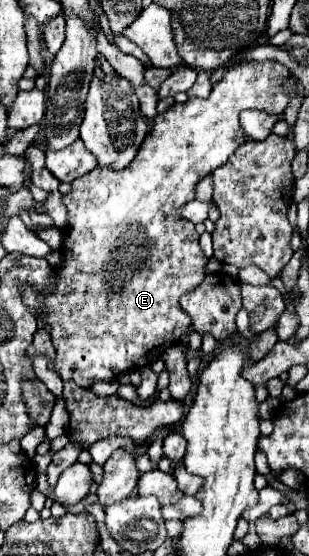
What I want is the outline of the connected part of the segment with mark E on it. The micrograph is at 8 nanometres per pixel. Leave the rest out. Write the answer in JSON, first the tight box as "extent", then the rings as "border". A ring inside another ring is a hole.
{"extent":[18,60,290,388],"border":[[[274,60],[238,64],[212,88],[208,98],[190,98],[186,104],[176,104],[170,112],[158,114],[134,162],[124,170],[96,166],[72,182],[72,190],[62,196],[62,204],[68,210],[68,224],[62,242],[62,264],[54,270],[52,284],[42,292],[42,288],[30,282],[18,282],[28,310],[52,326],[50,336],[56,350],[54,372],[64,382],[72,380],[80,388],[92,388],[96,380],[118,380],[128,370],[150,366],[154,362],[154,350],[160,354],[182,342],[190,332],[192,320],[182,312],[178,300],[202,284],[208,258],[200,250],[194,224],[180,218],[178,210],[194,200],[196,184],[220,168],[248,140],[238,122],[242,110],[256,108],[270,114],[284,114],[290,98],[282,90],[282,84],[288,76],[290,70]]]}

